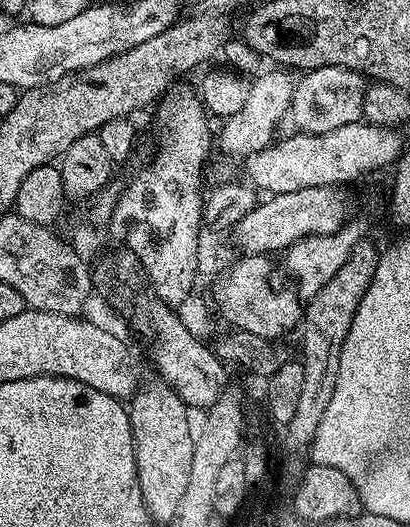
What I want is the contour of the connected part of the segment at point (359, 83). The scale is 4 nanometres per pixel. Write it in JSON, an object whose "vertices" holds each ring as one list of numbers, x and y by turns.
{"vertices":[[340,65,304,72,298,78,291,100,290,120,295,120,294,128,300,133,337,131,337,127,345,127,362,118,363,96,366,90,363,74]]}

